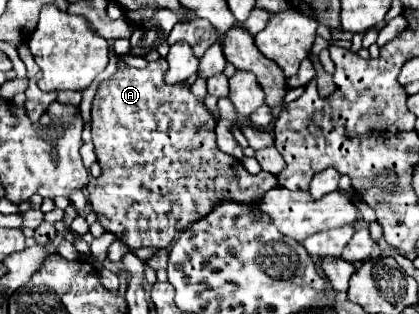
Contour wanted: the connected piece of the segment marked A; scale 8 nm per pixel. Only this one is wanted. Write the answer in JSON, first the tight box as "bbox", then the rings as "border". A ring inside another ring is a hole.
{"bbox":[87,59,277,249],"border":[[[165,59],[151,61],[145,69],[119,69],[113,73],[113,77],[99,85],[99,91],[93,99],[91,133],[97,161],[103,173],[99,179],[91,179],[91,183],[87,183],[87,199],[93,213],[97,213],[97,221],[129,249],[169,247],[187,225],[203,219],[215,203],[255,203],[259,197],[263,197],[265,191],[277,187],[275,175],[265,171],[251,175],[235,157],[223,155],[223,151],[219,151],[215,143],[213,115],[191,95],[189,85],[167,85],[163,81],[165,73]]]}

